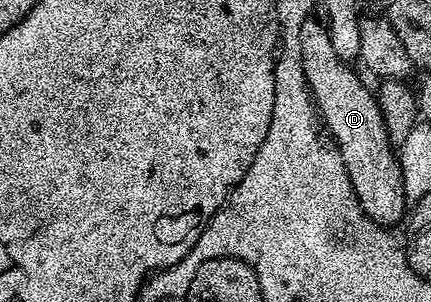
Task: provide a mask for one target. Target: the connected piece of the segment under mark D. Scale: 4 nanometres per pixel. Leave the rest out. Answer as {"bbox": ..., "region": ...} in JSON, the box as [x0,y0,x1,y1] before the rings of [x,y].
{"bbox":[298,17,407,227],"region":[[[315,17],[303,21],[298,33],[299,53],[308,91],[323,121],[333,135],[349,179],[363,211],[379,226],[393,227],[404,220],[407,198],[398,158],[381,118],[376,96],[333,50],[330,30]]]}

